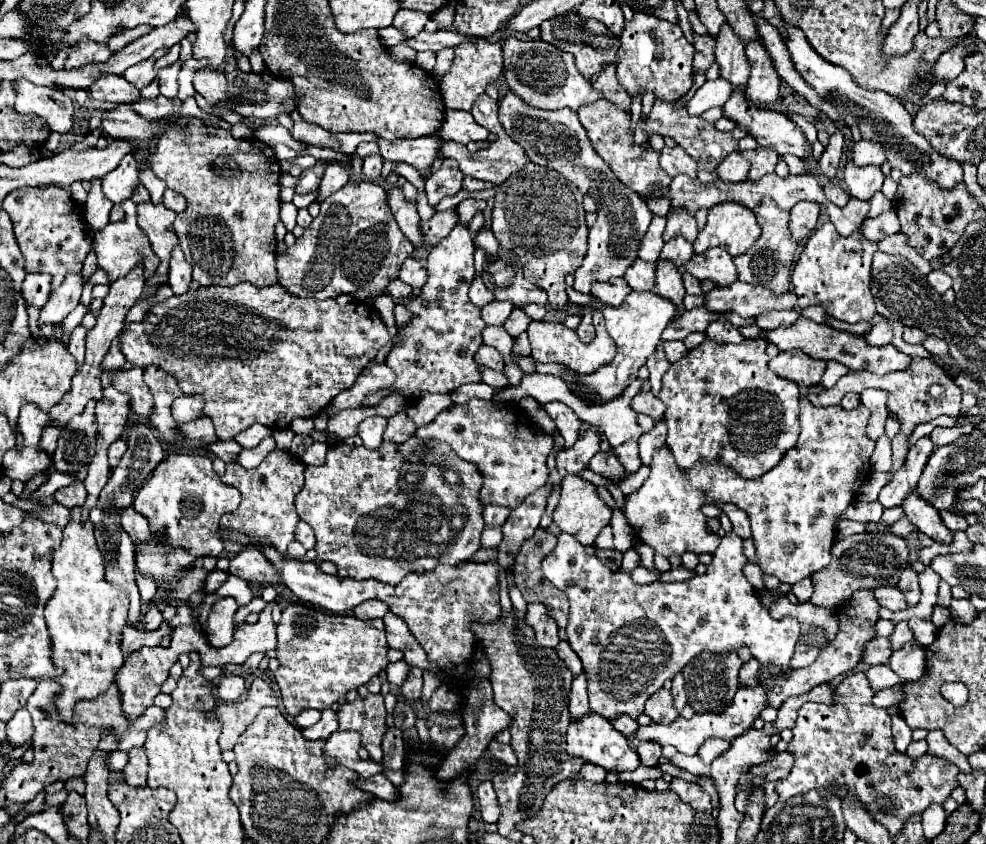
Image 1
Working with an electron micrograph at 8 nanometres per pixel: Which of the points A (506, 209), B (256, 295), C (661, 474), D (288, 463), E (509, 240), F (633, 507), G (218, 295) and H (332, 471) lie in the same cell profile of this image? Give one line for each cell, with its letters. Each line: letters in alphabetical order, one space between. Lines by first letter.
A E
B G
C F
D
H

